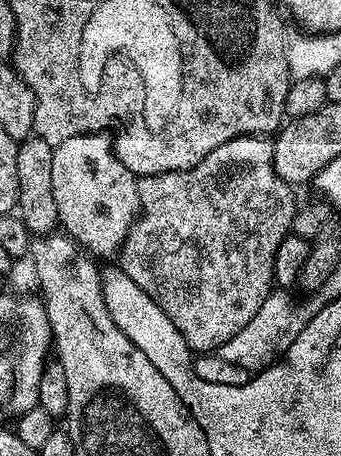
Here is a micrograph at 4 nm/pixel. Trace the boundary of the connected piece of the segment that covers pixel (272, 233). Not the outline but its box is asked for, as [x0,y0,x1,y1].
[120,135,296,353]

